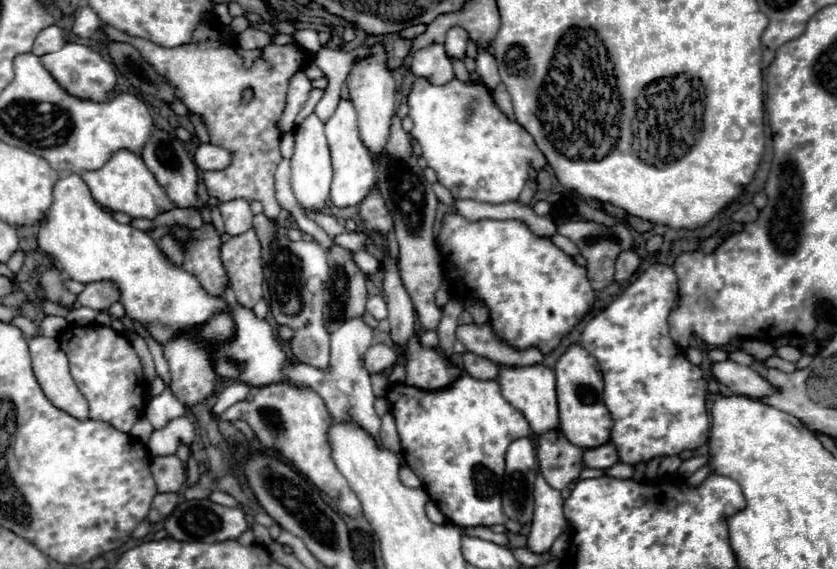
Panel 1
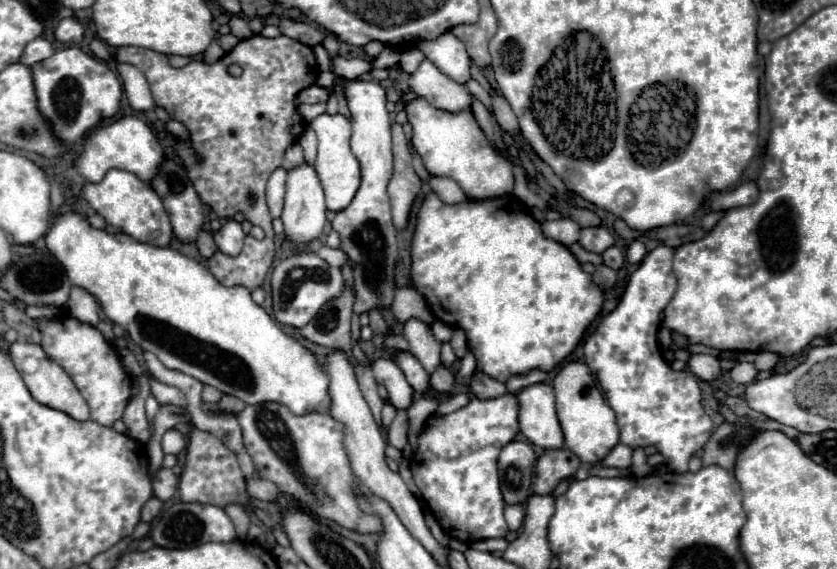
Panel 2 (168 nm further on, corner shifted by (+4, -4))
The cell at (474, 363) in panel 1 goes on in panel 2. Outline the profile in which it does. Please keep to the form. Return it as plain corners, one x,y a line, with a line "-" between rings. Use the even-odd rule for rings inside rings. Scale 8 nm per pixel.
475,372
473,380
471,380
471,386
469,390
473,392
473,396
481,398
481,400
487,400
487,398
497,398
497,396
503,396
507,392
505,384
485,376
483,372

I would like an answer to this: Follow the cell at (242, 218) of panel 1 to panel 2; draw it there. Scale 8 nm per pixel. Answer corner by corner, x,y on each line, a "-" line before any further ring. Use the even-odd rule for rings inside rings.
229,220
223,224
223,228
219,232
213,234
217,248
227,254
227,256
237,256
243,250
243,240
245,240
245,232
241,230
241,224
235,220

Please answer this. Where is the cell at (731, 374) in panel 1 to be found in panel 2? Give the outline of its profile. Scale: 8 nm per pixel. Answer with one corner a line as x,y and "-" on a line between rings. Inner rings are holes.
691,354
691,358
687,360
687,368
699,380
715,380
721,376
719,360
711,354

